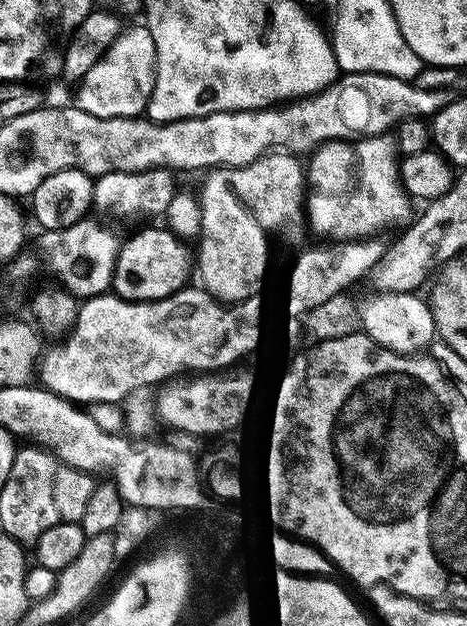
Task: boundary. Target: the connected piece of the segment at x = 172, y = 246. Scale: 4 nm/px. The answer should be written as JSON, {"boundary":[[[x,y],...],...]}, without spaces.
{"boundary":[[[165,227],[139,229],[127,242],[124,240],[112,269],[110,288],[114,296],[127,301],[160,301],[184,288],[193,261],[187,258],[187,249],[179,241],[182,240]]]}

